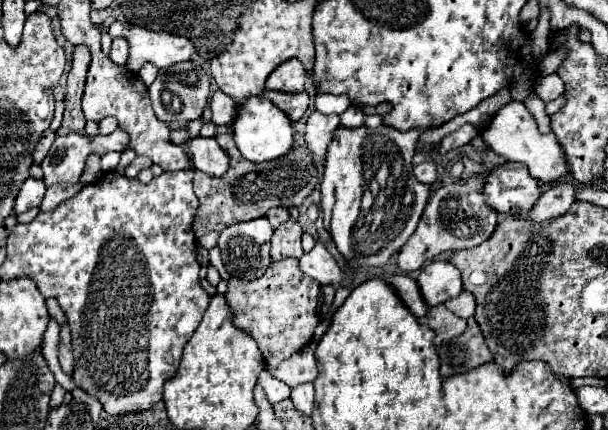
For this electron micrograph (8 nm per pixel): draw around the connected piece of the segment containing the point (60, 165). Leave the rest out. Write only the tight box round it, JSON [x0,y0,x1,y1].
[40,128,130,186]

